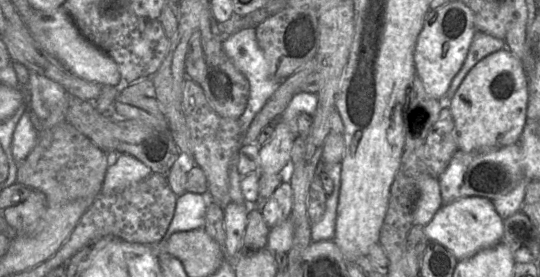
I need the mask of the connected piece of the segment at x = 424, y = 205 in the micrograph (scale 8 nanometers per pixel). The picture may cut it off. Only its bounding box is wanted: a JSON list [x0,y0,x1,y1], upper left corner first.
[413,175,442,225]

